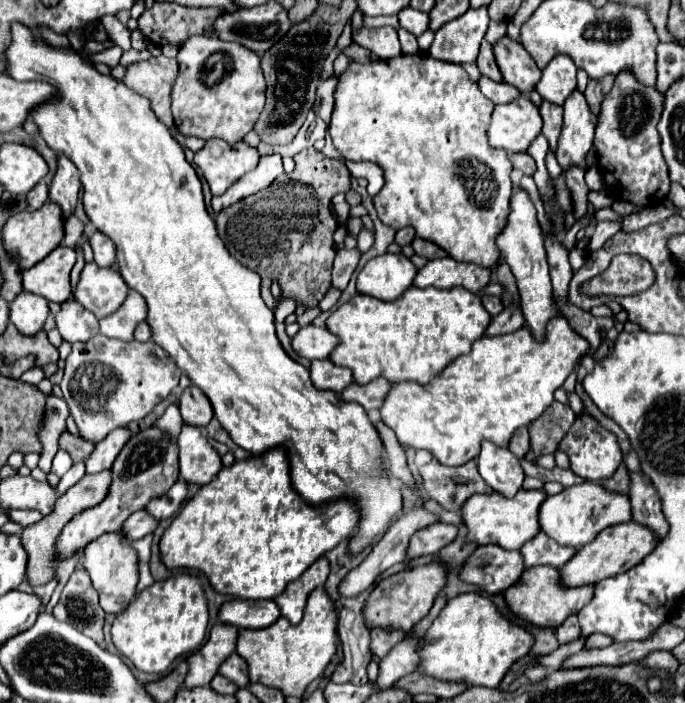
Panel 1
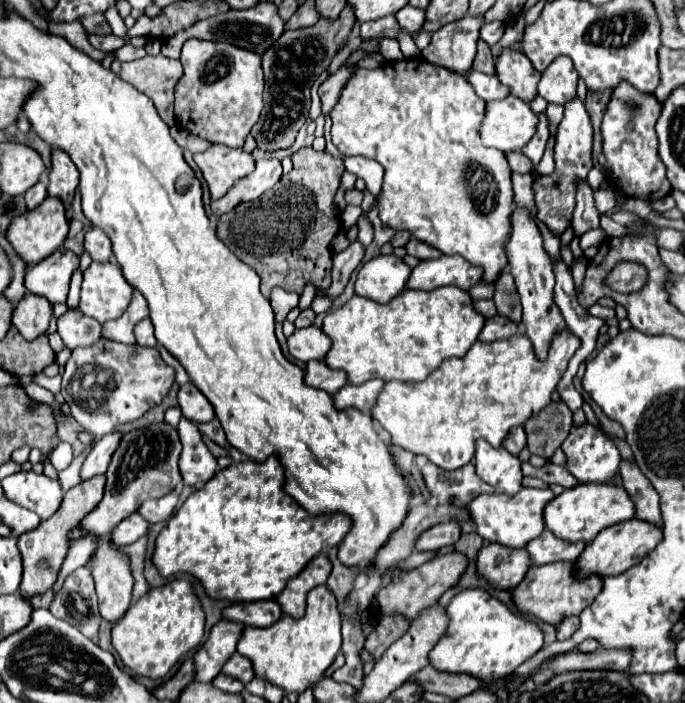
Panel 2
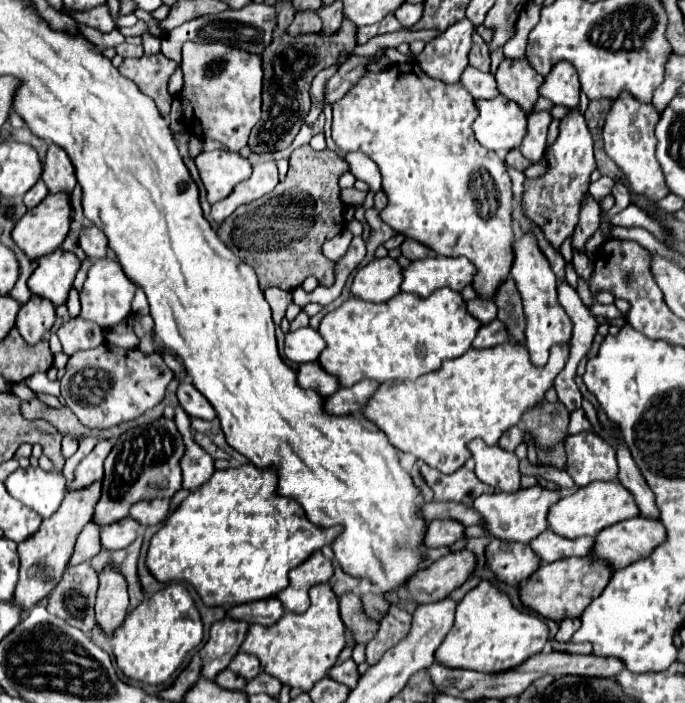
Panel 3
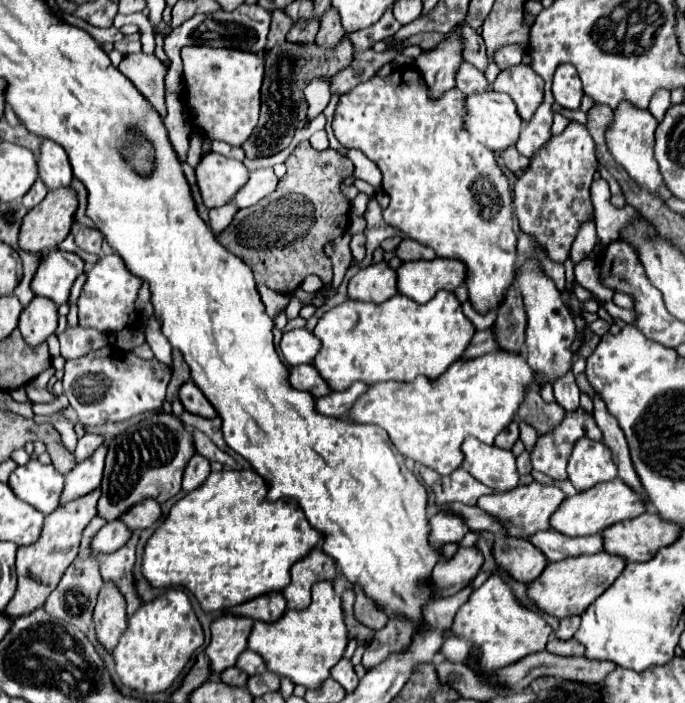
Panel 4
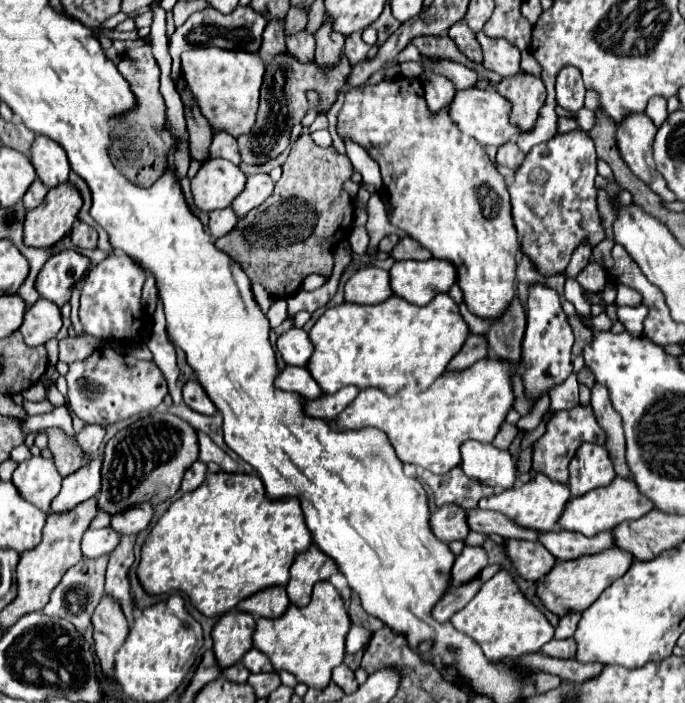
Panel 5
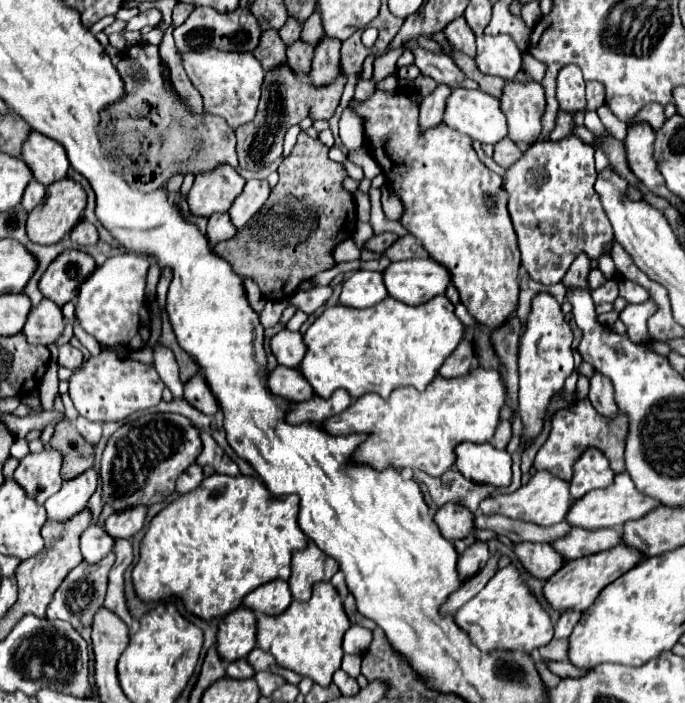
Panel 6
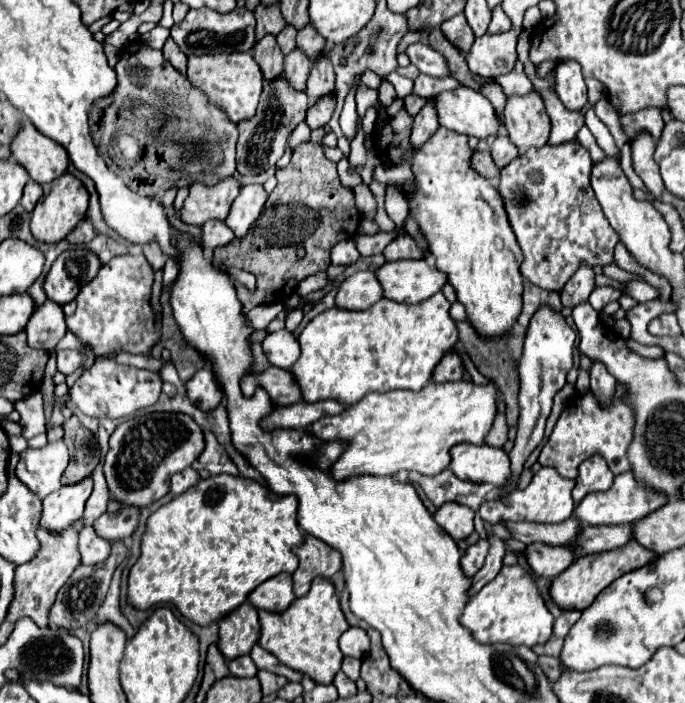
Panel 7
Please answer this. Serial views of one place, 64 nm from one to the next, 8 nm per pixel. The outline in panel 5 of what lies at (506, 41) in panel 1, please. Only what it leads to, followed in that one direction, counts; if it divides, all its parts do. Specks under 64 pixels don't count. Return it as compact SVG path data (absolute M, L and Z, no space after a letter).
M518 72L516 76L504 78L496 86L496 90L512 104L510 122L516 124L518 132L528 132L536 126L538 112L546 100L546 88L540 78L526 72Z

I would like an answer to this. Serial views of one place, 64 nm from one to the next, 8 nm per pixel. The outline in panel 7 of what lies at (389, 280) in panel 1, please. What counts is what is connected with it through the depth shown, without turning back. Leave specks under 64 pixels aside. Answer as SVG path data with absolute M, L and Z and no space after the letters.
M372 270L356 272L346 278L336 294L336 306L344 310L366 310L382 298L380 282Z

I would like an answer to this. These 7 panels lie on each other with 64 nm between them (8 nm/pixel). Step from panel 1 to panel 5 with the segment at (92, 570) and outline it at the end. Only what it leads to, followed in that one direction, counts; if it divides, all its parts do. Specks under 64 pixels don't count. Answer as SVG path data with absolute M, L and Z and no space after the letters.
M104 596L94 612L94 650L106 680L114 678L114 654L122 648L128 636L128 622L120 606Z

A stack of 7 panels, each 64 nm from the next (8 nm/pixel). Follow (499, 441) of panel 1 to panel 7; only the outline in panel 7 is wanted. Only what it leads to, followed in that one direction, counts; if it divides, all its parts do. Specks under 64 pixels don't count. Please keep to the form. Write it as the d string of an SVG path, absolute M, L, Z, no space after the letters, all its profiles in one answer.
M466 380L448 384L428 382L420 392L368 392L342 414L316 420L310 426L310 434L326 442L348 442L346 450L328 470L336 482L364 474L392 476L398 470L416 470L420 474L434 476L450 464L448 452L452 446L460 442L484 442L494 416L496 386L492 382L486 386L476 386Z

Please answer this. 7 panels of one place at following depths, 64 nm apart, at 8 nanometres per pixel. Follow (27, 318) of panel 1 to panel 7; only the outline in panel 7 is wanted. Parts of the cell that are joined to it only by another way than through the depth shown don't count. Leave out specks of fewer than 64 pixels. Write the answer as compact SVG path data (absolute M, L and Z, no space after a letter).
M48 300L40 308L36 308L36 312L32 314L24 332L28 334L30 348L42 348L42 350L52 352L54 346L58 344L58 340L66 334L62 306Z

